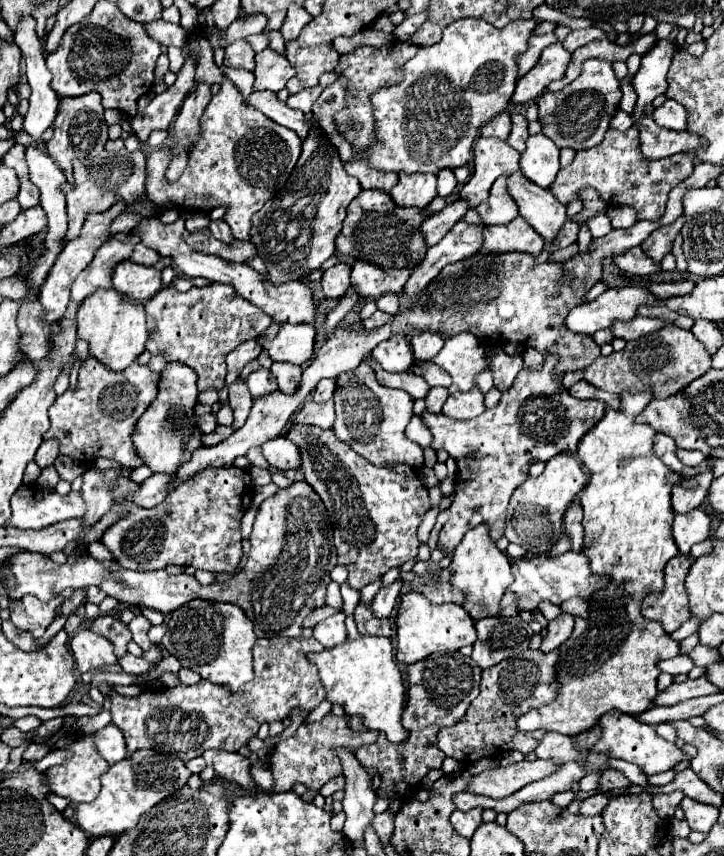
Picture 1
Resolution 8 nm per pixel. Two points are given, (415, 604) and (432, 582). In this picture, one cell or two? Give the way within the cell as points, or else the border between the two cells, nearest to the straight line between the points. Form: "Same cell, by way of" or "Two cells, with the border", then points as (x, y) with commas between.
Two cells, with the border (412, 590), (418, 591), (420, 594), (425, 595), (425, 597), (429, 599), (431, 603), (460, 604)

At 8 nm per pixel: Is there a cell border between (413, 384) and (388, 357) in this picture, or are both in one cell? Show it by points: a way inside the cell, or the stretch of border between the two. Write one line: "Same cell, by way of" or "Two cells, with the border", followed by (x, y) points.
Two cells, with the border (371, 354), (380, 363), (380, 366), (383, 367), (385, 371), (398, 373), (399, 371), (409, 370)

